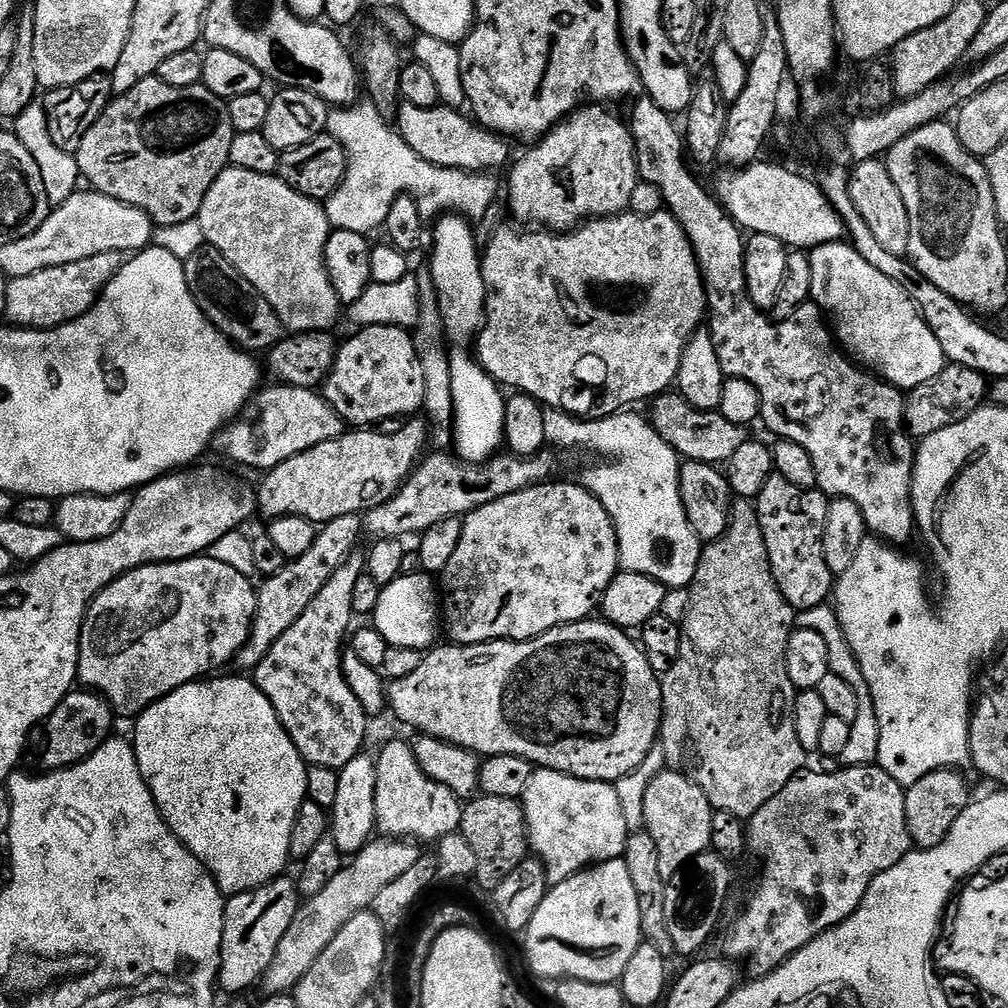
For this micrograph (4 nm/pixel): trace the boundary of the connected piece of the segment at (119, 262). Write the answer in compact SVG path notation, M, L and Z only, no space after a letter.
M123 252L94 254L94 258L82 258L82 262L66 262L66 266L50 266L50 270L38 270L38 274L26 274L26 278L11 278L6 290L6 320L21 330L57 328L82 318L98 301L106 286L122 270L126 256Z

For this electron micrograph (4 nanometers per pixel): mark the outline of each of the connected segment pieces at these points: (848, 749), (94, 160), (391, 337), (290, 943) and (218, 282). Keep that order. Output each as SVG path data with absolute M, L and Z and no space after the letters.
M819 604L816 608L803 609L797 615L796 628L814 630L814 634L822 634L822 639L826 641L826 655L830 658L829 672L838 674L838 678L846 678L846 683L854 686L854 694L858 694L858 714L850 726L849 742L838 758L841 765L850 768L866 768L875 765L878 761L880 738L878 710L874 710L874 698L870 694L870 686L866 686L866 677L862 675L862 666L858 666L858 658L854 658L854 650L850 642L846 642L846 634L842 630L835 607Z
M155 75L148 76L142 82L138 82L138 86L134 86L134 90L121 92L111 100L106 106L106 110L98 118L98 122L94 122L94 126L90 126L90 130L86 130L86 138L82 138L82 146L78 146L78 150L74 155L80 167L81 177L87 183L89 180L92 183L89 185L95 191L101 192L104 196L114 198L126 206L134 206L138 210L142 210L151 218L153 225L165 228L166 226L178 226L178 222L190 222L199 217L202 210L202 202L206 202L206 194L210 194L210 186L214 186L218 174L222 174L225 168L229 167L230 142L233 135L227 103L214 94L210 94L210 90L206 90L203 83L195 84L194 86L182 86L181 88L178 86L166 86L166 82L162 82L159 75Z
M370 326L353 333L345 344L343 341L336 349L336 364L322 385L324 401L335 408L345 425L355 426L360 430L383 425L380 424L383 420L392 420L395 416L415 417L424 407L426 381L418 350L415 349L413 333L398 326Z
M379 838L369 840L362 851L351 857L346 866L341 867L340 872L334 874L334 878L330 878L330 882L326 882L326 886L322 886L322 890L318 894L307 897L301 903L295 918L290 922L290 930L286 930L286 934L282 934L282 942L278 942L274 962L270 962L270 966L262 977L262 985L264 984L265 993L268 996L291 993L296 985L302 982L302 978L310 970L310 966L314 966L314 962L318 962L322 950L326 950L326 946L330 946L330 942L334 942L338 930L342 930L350 922L350 918L354 918L358 913L369 911L374 898L378 898L379 892L386 886L390 886L390 882L394 882L394 878L406 874L406 870L410 870L410 866L414 866L414 862L418 862L418 858L422 854L421 849L416 849L419 847L415 843L403 838L380 839L384 840L379 840Z
M206 246L198 250L198 254L183 261L192 297L196 299L208 321L226 339L232 341L237 348L252 354L267 353L276 345L282 336L278 314L274 314L270 302L266 302L266 298L262 298L262 294L258 294L258 290L254 290L254 286L250 286L250 282L246 282L246 278L242 278L242 274L238 274L234 266L230 266L230 262L220 251Z

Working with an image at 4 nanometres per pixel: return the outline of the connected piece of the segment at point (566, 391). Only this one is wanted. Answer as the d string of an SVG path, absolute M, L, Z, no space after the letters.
M631 210L618 216L601 216L595 220L589 220L580 225L575 230L569 230L563 234L558 232L549 232L547 230L520 230L524 232L515 232L512 228L500 228L488 240L488 245L483 245L481 270L482 278L485 279L485 290L487 296L485 298L484 325L480 329L479 335L475 340L474 355L480 361L480 365L486 370L486 374L490 374L496 380L496 383L508 390L515 390L517 393L525 396L533 396L539 404L543 404L545 409L558 408L562 412L568 412L571 416L577 418L587 418L589 420L597 420L603 416L613 416L615 412L623 412L636 406L639 400L645 402L651 401L657 396L663 396L675 385L676 375L680 369L682 362L682 354L688 345L688 339L698 331L705 323L706 313L708 311L708 303L706 302L706 290L704 289L704 279L700 273L700 263L696 261L696 254L692 249L690 238L686 234L686 230L682 230L682 226L676 221L675 216L671 212L665 210L658 214L650 214L649 216L636 216Z

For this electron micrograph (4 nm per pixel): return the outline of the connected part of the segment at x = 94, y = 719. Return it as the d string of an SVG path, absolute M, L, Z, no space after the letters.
M91 690L69 692L68 697L48 715L39 731L31 737L30 756L36 759L36 764L40 767L37 769L56 772L90 758L113 735L112 720L114 721L112 707L100 693Z

